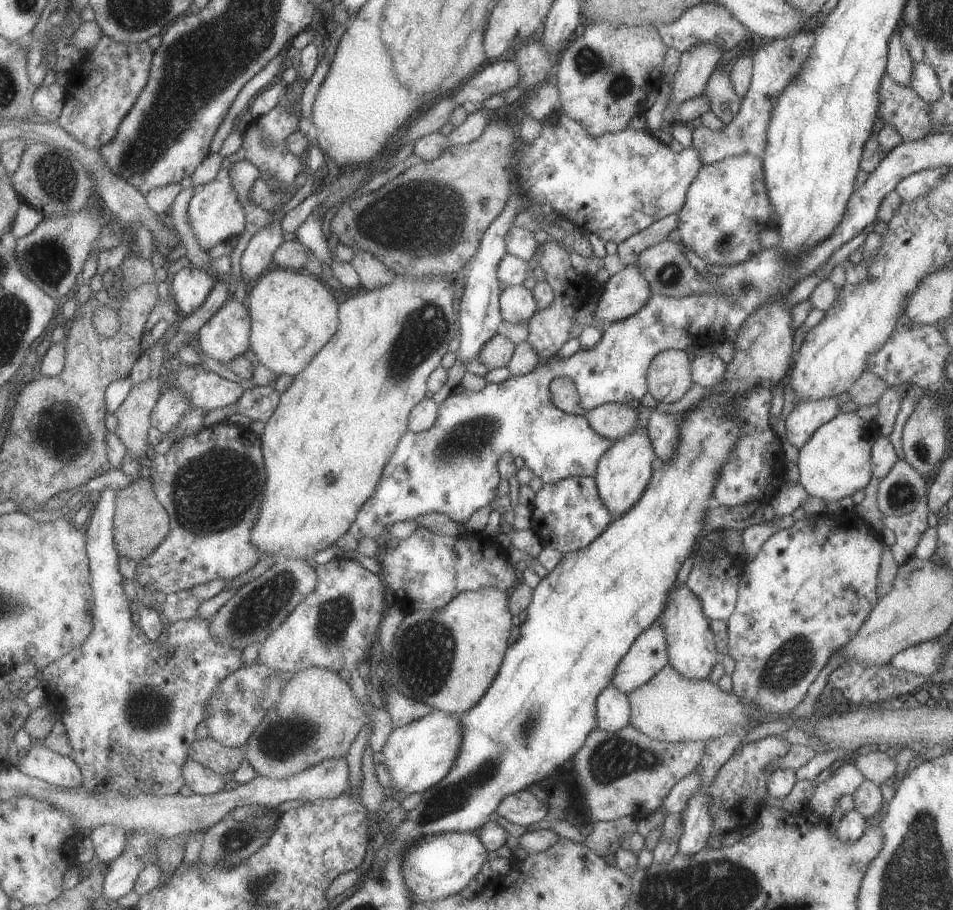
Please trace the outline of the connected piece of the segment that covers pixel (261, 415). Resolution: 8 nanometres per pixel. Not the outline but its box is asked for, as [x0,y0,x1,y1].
[238,384,281,420]

